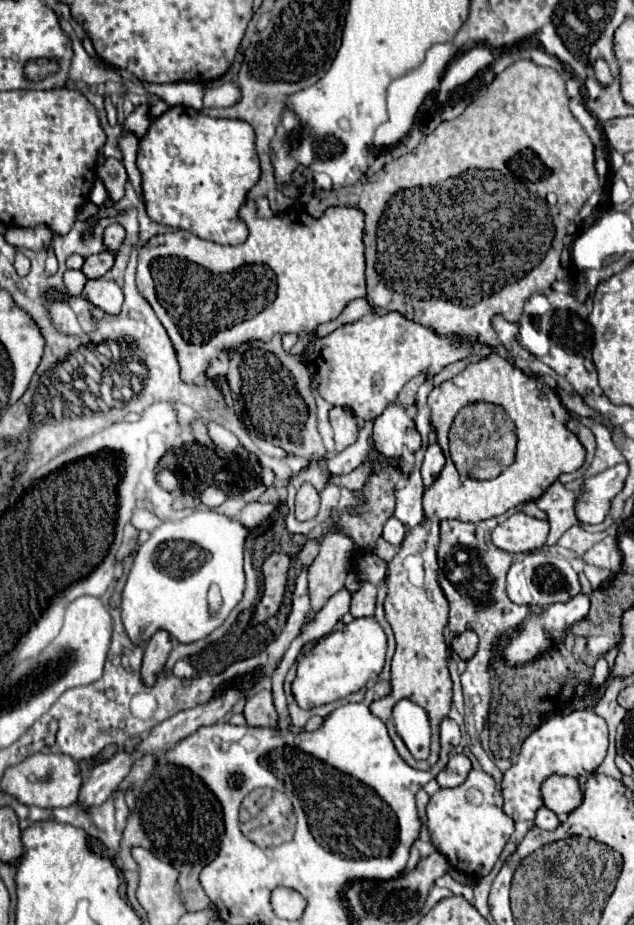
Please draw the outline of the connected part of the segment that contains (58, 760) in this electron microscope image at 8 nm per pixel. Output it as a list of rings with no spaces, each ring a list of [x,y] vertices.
[[[34,754],[24,762],[6,770],[2,778],[2,790],[14,794],[22,804],[42,808],[66,808],[76,804],[82,786],[82,774],[78,764],[64,754]]]

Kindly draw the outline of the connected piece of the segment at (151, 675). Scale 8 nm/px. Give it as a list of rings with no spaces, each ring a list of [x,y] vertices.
[[[156,632],[156,636],[148,640],[148,644],[144,646],[144,660],[142,660],[142,680],[146,684],[154,684],[156,676],[166,664],[170,648],[172,638],[168,636],[168,632]]]

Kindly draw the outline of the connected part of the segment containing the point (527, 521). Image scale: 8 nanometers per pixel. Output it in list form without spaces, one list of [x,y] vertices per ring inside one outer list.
[[[524,512],[512,514],[492,530],[492,542],[508,552],[530,552],[540,548],[548,536],[548,520],[532,518]]]

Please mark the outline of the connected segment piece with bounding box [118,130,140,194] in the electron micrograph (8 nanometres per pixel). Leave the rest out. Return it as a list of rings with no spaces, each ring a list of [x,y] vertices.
[[[122,130],[118,136],[118,148],[122,152],[122,164],[128,172],[128,180],[132,182],[134,190],[140,194],[140,172],[136,168],[136,150],[138,150],[138,138],[130,130]]]

